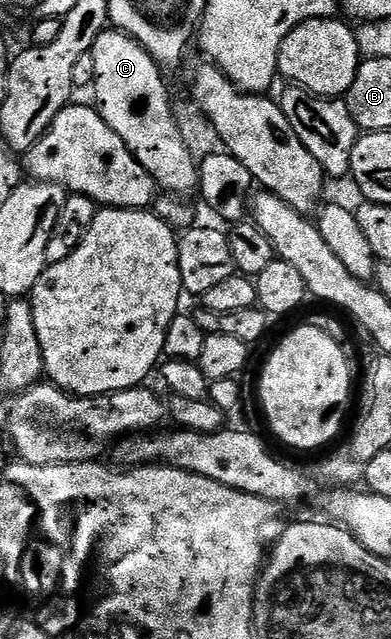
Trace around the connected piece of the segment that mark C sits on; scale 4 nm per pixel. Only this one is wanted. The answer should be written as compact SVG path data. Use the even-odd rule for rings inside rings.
M107 27L96 37L89 54L93 57L92 91L95 91L96 97L94 105L104 118L105 124L124 141L132 155L148 170L161 190L180 197L185 196L184 193L195 192L199 188L199 166L176 123L170 93L160 73L161 66L134 38L115 27Z

